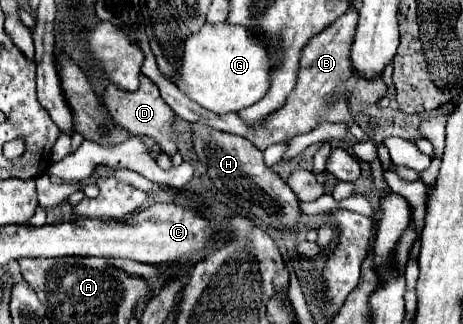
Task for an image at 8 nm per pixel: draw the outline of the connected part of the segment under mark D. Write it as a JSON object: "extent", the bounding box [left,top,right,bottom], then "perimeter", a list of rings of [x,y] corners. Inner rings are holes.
{"extent":[102,74,176,156],"perimeter":[[[144,74],[140,76],[140,88],[136,92],[126,92],[116,84],[108,84],[106,92],[102,94],[102,102],[118,126],[136,136],[150,136],[164,152],[168,152],[170,156],[176,154],[176,134],[172,128],[176,114],[170,108],[166,112],[166,102],[160,98],[158,86]]]}

